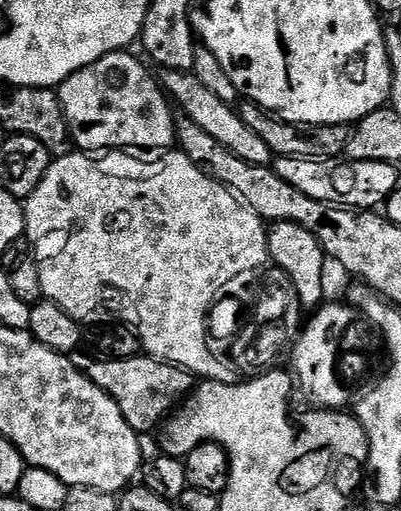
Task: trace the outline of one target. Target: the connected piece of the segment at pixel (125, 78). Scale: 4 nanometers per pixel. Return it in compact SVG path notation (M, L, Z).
M128 50L112 51L99 61L76 71L59 88L61 104L69 122L69 131L74 144L85 153L105 153L110 149L137 149L146 147L149 151L160 152L175 143L175 111L171 106L160 82L149 76L149 71Z

